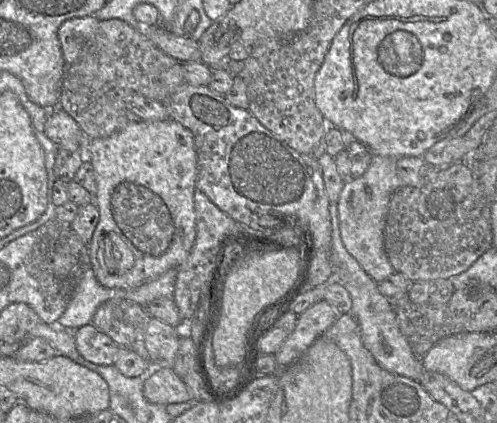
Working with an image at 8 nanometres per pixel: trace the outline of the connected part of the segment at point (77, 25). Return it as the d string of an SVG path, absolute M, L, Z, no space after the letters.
M83 16L70 18L64 21L58 28L58 39L61 46L61 51L64 59L63 66L63 76L61 91L59 97L59 106L65 112L67 112L80 126L81 130L88 139L94 138L106 138L116 132L122 130L128 123L129 119L127 117L127 105L130 96L141 94L145 97L154 99L156 101L166 101L169 97L180 89L181 86L186 84L184 75L183 75L183 65L182 62L178 61L174 57L164 53L159 48L157 48L147 37L145 37L138 28L131 26L125 21L120 19L110 19L105 21L99 21L94 16Z

